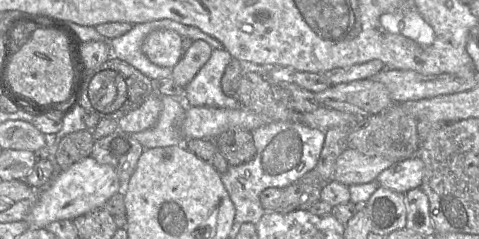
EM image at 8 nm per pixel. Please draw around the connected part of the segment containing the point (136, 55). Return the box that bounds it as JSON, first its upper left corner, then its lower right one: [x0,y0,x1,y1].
[108,19,224,80]

